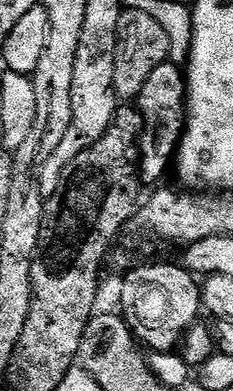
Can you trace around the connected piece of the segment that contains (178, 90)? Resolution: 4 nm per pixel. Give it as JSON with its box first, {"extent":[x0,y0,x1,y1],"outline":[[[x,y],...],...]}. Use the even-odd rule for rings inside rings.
{"extent":[135,60,186,188],"outline":[[[169,60],[158,64],[147,78],[142,92],[137,96],[135,107],[140,112],[142,126],[138,139],[138,173],[141,183],[152,188],[164,178],[164,173],[171,171],[180,139],[186,129],[186,74],[177,63]]]}

